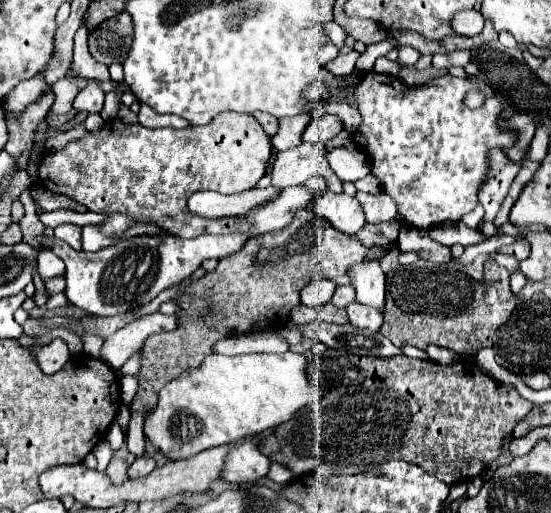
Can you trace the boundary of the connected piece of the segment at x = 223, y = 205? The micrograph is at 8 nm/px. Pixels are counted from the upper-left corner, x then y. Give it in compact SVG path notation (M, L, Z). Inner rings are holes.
M251 188L241 194L221 194L221 192L195 192L189 198L189 212L203 218L221 218L221 216L241 216L251 208L271 200L279 190L275 188Z

